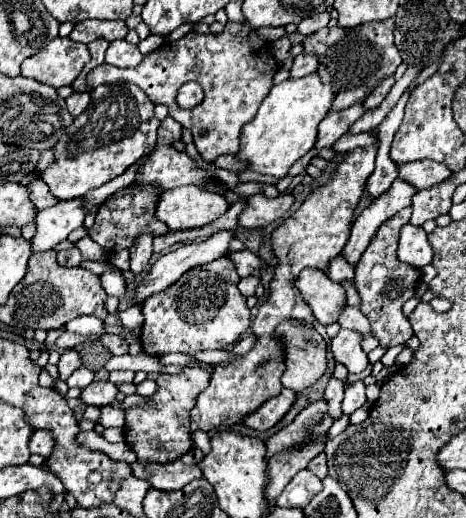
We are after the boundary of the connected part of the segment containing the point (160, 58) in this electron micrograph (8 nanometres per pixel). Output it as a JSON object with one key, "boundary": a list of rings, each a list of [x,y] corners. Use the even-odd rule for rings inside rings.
{"boundary":[[[227,23],[227,29],[221,35],[201,35],[201,33],[187,33],[173,45],[165,45],[159,51],[147,53],[143,63],[137,67],[115,67],[103,63],[103,67],[95,67],[87,75],[87,83],[91,89],[103,83],[117,83],[129,81],[141,87],[155,105],[167,105],[169,115],[179,121],[185,129],[189,129],[195,137],[195,147],[205,161],[215,161],[223,153],[235,155],[239,151],[239,133],[245,123],[249,123],[261,101],[267,97],[269,89],[273,87],[271,79],[277,71],[277,61],[271,55],[269,43],[261,39],[255,29],[245,25]],[[245,37],[241,45],[239,39]],[[197,81],[203,91],[205,99],[195,109],[183,111],[177,107],[177,91],[181,85]]]}

